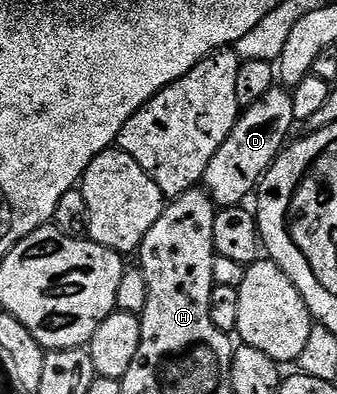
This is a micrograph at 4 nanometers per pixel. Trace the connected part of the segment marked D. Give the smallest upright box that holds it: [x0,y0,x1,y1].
[202,85,297,208]

